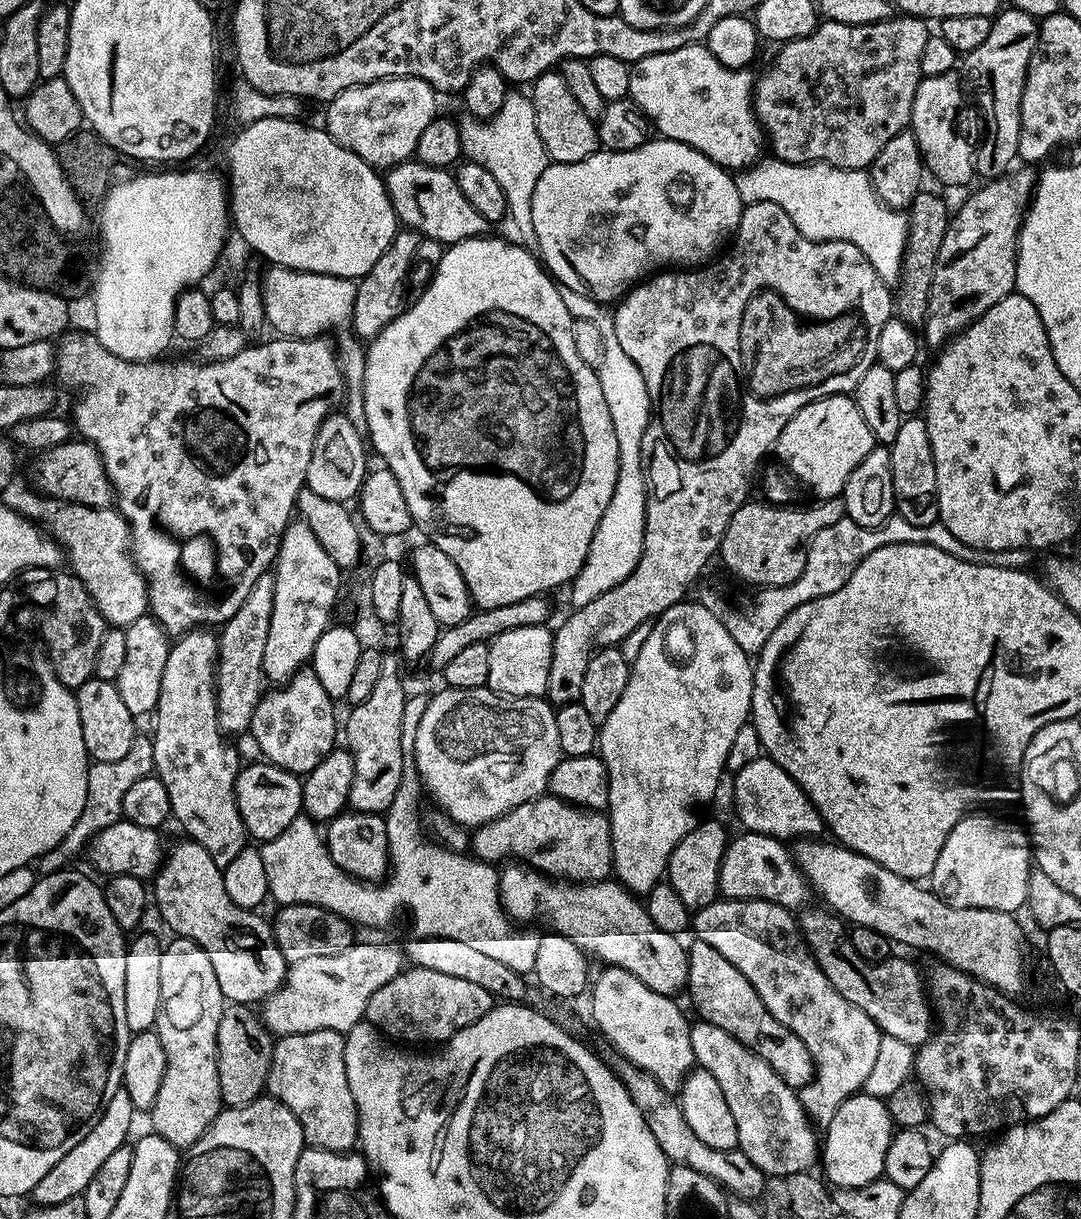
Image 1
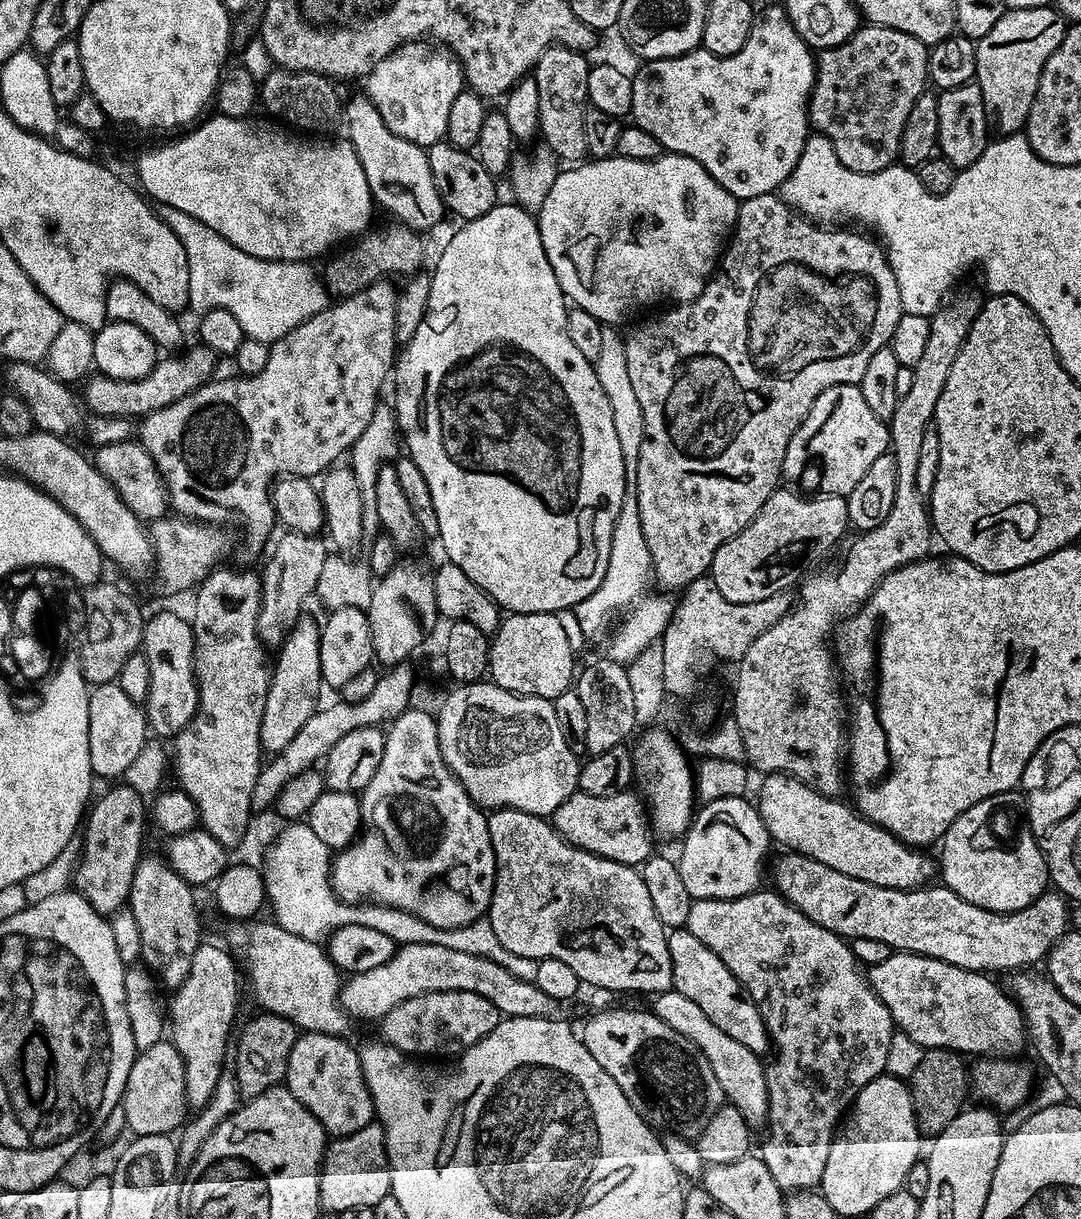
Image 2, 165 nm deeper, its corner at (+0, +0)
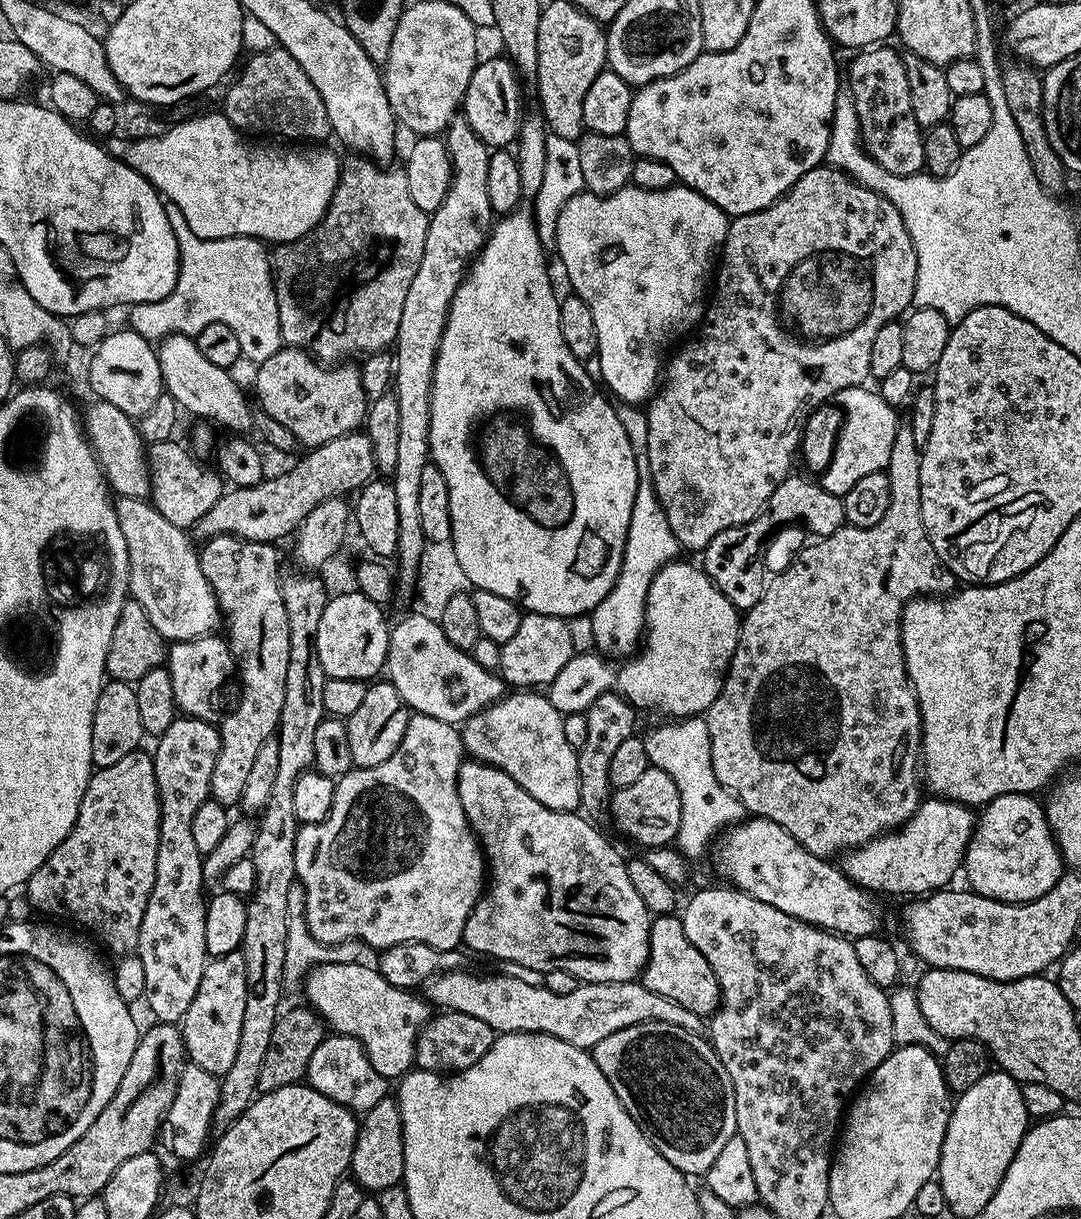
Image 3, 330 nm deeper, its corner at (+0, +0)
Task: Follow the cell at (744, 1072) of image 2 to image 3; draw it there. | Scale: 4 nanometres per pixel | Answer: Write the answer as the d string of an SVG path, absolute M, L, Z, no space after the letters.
M457 970L455 972L441 972L440 975L428 981L426 985L426 999L429 1005L437 1009L450 1012L470 1014L473 1018L482 1018L486 1026L490 1026L497 1034L505 1032L541 1032L550 1034L554 1038L562 1038L562 1042L570 1042L570 1046L590 1050L602 1038L614 1034L618 1030L626 1030L626 1026L634 1026L642 1022L670 1022L674 1026L682 1026L682 1030L700 1032L702 1018L686 1006L678 1006L678 1002L670 1002L670 998L662 998L662 994L654 994L643 982L627 980L626 982L614 982L613 984L589 984L581 983L571 994L554 994L554 990L540 986L530 986L521 982L518 978L510 978L503 974L497 976L479 976L469 970Z

